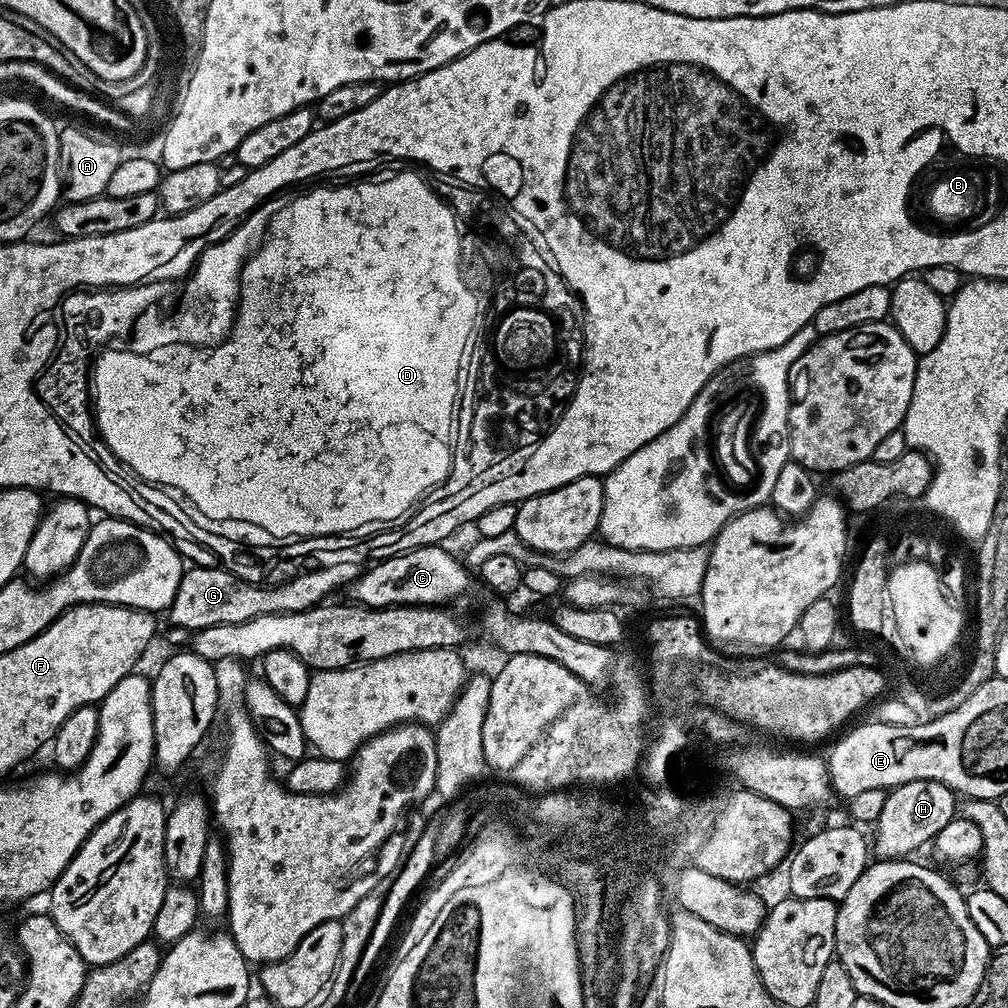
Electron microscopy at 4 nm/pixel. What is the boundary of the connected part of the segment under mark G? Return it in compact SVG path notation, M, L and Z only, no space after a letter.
M334 562L334 566L312 566L312 569L301 570L295 576L283 580L281 584L265 586L251 584L238 578L235 571L227 568L201 568L192 566L184 573L178 586L178 594L174 594L174 602L170 609L171 623L191 630L246 622L250 618L258 618L266 614L290 614L314 608L325 603L331 592L347 589L354 583L362 571L361 565L354 562Z

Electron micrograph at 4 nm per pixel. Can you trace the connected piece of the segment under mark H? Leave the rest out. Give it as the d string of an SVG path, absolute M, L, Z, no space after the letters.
M915 780L891 789L874 825L876 836L872 838L873 853L879 859L903 859L909 857L916 848L925 843L926 845L931 843L940 830L957 817L958 804L956 808L956 800L958 801L957 795L951 788L945 784L929 780Z

